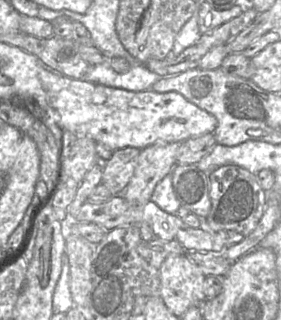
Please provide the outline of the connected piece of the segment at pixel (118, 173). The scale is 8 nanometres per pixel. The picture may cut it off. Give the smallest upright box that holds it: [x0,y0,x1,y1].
[101,147,140,196]

